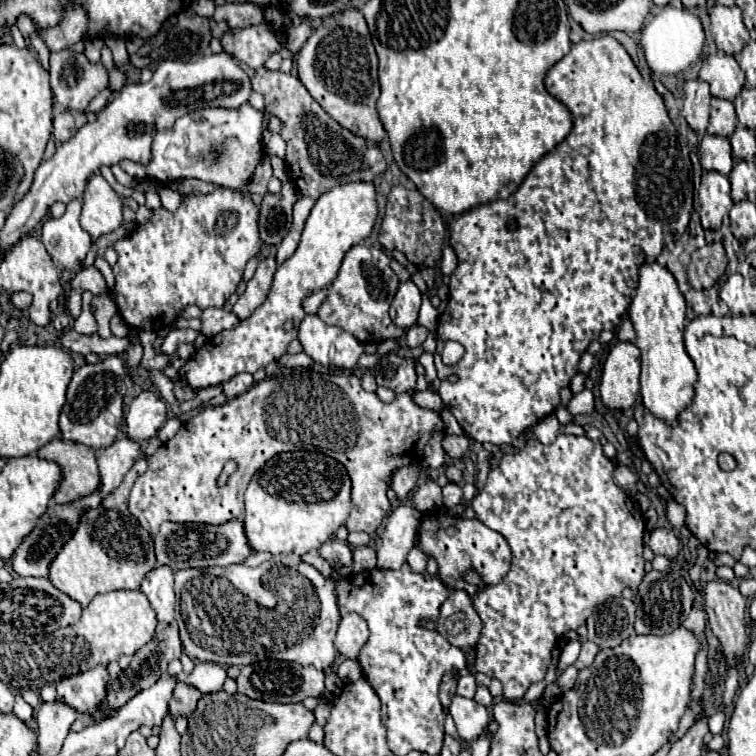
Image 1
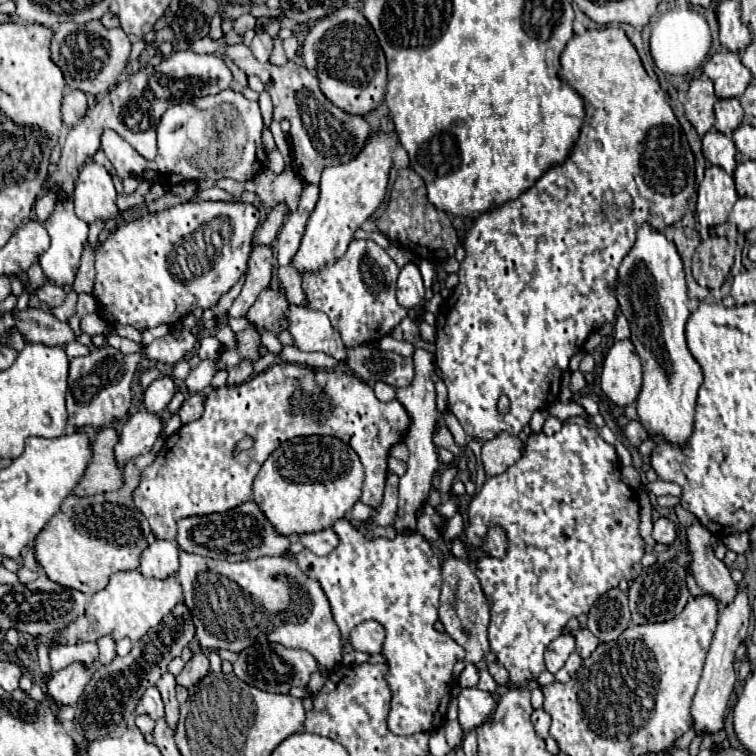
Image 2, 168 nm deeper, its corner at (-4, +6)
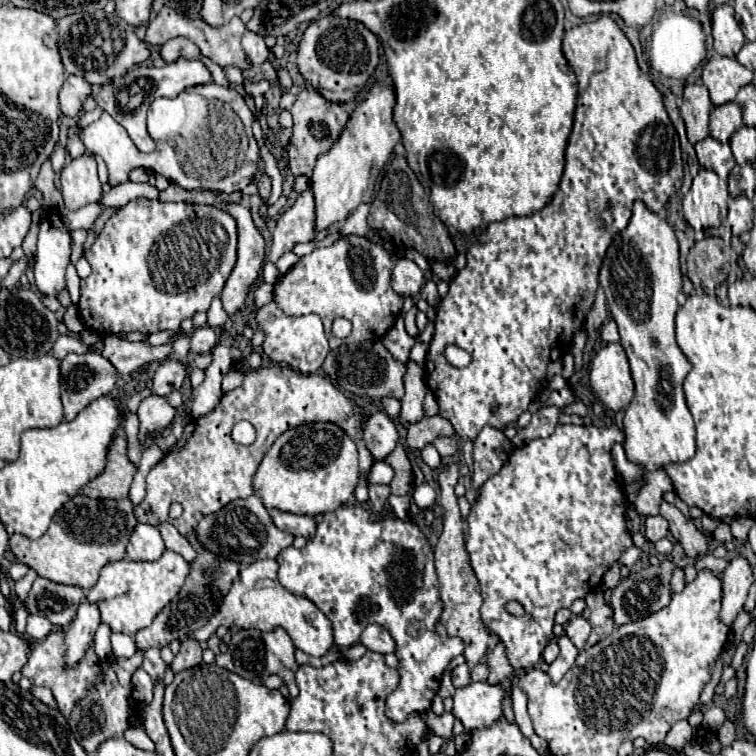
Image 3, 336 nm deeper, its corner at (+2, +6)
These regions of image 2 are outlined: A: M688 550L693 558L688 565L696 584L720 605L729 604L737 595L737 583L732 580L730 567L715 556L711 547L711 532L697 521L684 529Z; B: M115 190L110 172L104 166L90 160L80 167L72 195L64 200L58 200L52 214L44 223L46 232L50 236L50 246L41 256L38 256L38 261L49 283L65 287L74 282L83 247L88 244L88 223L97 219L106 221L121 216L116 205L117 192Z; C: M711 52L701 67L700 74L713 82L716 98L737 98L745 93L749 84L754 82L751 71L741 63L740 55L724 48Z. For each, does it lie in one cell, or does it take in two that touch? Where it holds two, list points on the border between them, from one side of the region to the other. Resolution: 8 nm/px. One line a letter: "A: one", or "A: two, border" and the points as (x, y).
A: one
B: two, border (71, 196), (74, 213), (87, 223)
C: one

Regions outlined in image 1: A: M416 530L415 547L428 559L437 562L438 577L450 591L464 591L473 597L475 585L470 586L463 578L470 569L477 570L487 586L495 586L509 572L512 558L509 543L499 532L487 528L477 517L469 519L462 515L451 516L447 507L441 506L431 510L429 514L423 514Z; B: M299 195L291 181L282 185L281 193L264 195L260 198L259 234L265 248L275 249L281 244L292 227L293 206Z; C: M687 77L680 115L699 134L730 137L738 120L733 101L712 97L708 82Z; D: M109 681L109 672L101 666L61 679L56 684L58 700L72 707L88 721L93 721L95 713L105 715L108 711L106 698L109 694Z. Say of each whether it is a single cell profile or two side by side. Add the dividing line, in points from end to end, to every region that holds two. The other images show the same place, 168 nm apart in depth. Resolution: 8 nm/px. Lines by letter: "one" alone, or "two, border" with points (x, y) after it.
A: one
B: one
C: two, border (712, 97), (709, 103), (709, 118), (705, 133)
D: one

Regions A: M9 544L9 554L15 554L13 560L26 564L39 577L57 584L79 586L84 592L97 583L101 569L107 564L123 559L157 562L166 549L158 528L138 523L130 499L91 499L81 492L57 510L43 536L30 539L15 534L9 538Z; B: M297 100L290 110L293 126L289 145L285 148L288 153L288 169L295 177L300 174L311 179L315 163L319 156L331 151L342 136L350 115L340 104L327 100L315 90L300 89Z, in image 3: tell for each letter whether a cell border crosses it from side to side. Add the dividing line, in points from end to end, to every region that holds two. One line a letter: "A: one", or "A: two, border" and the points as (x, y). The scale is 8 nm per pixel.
A: two, border (138, 523), (130, 534), (126, 545), (126, 558)
B: one

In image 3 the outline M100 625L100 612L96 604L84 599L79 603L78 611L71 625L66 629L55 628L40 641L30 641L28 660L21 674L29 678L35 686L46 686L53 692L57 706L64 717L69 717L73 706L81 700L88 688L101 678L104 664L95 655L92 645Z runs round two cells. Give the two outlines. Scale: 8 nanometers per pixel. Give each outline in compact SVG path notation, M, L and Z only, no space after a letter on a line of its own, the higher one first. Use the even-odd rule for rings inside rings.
M84 599L79 603L78 611L71 625L66 627L64 666L74 668L83 660L85 653L92 647L97 627L100 625L100 612L96 604Z
M55 628L42 642L30 641L28 660L20 672L24 677L29 678L33 685L46 686L52 690L58 709L64 717L69 717L73 706L85 696L88 688L101 678L104 664L95 655L94 649L89 647L81 662L78 662L74 668L66 668L64 666L65 634L64 629Z

